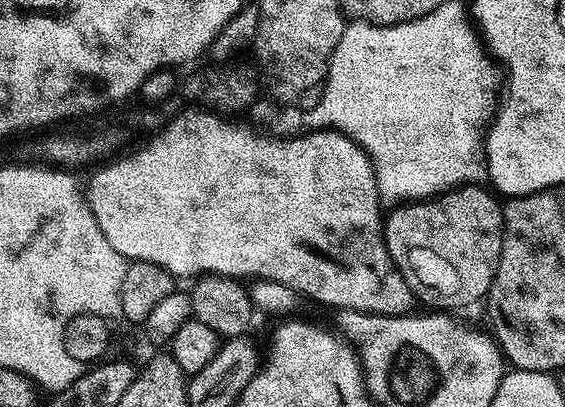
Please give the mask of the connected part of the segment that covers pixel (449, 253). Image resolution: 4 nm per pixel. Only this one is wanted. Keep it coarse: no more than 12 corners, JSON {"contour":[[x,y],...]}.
{"contour":[[460,186],[396,205],[389,256],[420,303],[488,297],[503,207]]}

